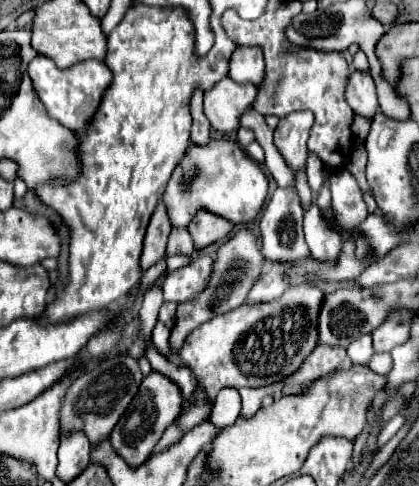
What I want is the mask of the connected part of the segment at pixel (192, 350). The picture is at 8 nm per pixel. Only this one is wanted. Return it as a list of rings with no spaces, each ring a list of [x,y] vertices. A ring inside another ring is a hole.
[[[313,285],[289,287],[271,303],[243,303],[227,317],[203,323],[179,349],[179,357],[205,387],[209,399],[225,387],[263,387],[295,373],[317,345],[317,317],[323,293]]]

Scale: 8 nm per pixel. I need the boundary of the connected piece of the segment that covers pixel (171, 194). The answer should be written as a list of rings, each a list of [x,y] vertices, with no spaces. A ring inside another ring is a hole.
[[[219,137],[211,139],[207,145],[191,143],[183,161],[179,161],[175,167],[161,201],[167,209],[171,227],[187,227],[203,209],[239,225],[249,223],[259,215],[267,199],[267,189],[267,177],[259,165],[251,161],[249,155],[237,145],[237,141]]]

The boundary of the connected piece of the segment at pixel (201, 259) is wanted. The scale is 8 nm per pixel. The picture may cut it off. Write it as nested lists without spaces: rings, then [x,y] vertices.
[[[197,255],[193,261],[169,273],[165,281],[165,301],[181,305],[181,301],[193,301],[205,289],[213,273],[213,259],[207,255]]]

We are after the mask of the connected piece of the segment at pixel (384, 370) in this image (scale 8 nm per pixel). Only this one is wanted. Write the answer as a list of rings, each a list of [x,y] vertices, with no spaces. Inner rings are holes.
[[[377,353],[377,355],[373,355],[369,367],[375,373],[379,373],[379,375],[387,375],[391,371],[391,355],[389,353]]]

